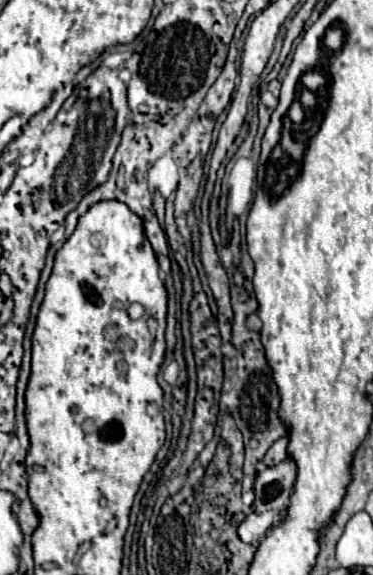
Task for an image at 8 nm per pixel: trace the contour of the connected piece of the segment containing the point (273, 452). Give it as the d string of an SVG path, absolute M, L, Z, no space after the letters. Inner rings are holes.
M288 437L278 439L278 441L268 449L268 453L266 453L266 457L264 457L262 461L264 461L268 467L274 467L274 465L286 461L286 459L288 459L288 443L290 443Z

